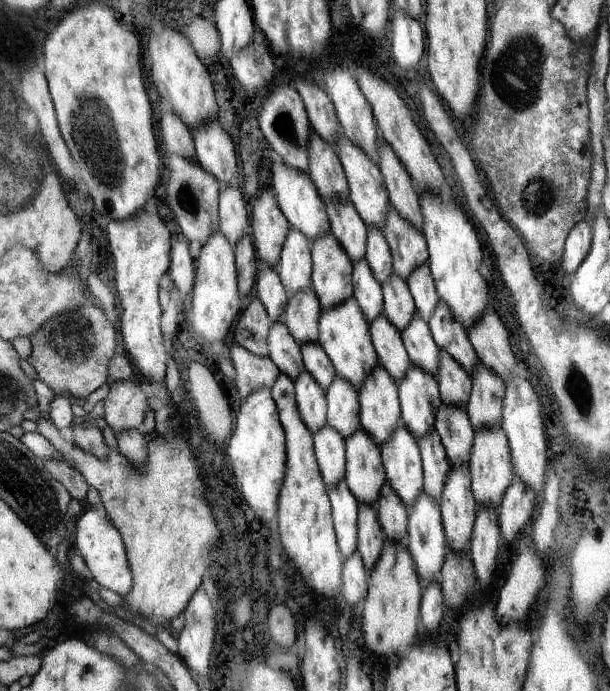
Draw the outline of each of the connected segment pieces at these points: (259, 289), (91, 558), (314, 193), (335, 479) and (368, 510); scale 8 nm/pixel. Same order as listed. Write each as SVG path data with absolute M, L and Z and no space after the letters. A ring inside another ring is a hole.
M260 265L253 294L264 305L272 323L283 320L285 308L289 301L289 293L283 287L276 268L272 269Z
M86 505L74 528L76 531L74 547L80 550L86 566L92 572L93 579L102 587L110 588L116 594L125 597L126 593L130 592L132 588L133 576L121 534L111 523L105 508L103 506L91 507Z
M282 160L276 162L273 170L274 178L271 190L277 200L278 206L291 227L298 229L306 236L310 246L315 239L325 237L331 233L330 221L323 200L319 197L317 188L310 176L294 170Z
M327 424L313 434L313 447L325 484L335 487L346 474L345 440Z
M358 503L357 551L360 553L367 573L371 575L383 553L386 536L372 506Z

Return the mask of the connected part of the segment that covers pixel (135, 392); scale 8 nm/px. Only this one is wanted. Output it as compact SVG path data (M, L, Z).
M132 379L119 381L110 386L110 393L104 399L104 419L107 425L112 428L115 436L122 431L140 428L144 415L149 409L147 397L146 387L136 384Z

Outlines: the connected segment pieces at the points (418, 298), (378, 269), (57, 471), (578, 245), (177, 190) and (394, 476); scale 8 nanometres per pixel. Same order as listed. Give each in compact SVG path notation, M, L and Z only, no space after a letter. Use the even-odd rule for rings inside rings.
M426 263L411 273L406 284L415 300L417 312L427 321L441 300L435 289L429 264Z
M367 227L367 249L365 259L381 286L387 282L393 273L393 260L390 247L382 230Z
M51 459L44 464L46 470L66 488L71 498L86 505L89 484L80 472L66 461L60 459Z
M586 218L578 221L571 229L565 240L562 257L562 268L566 274L574 274L582 264L591 247L591 224Z
M168 154L168 204L174 212L176 220L182 229L185 240L200 242L203 247L207 240L219 230L219 194L221 193L216 177L206 172L199 162L189 161L179 156Z
M397 426L392 436L380 445L382 462L389 485L407 508L423 492L423 466L418 443L404 426Z

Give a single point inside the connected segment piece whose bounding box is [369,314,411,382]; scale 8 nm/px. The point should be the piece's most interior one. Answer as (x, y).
(393, 356)

